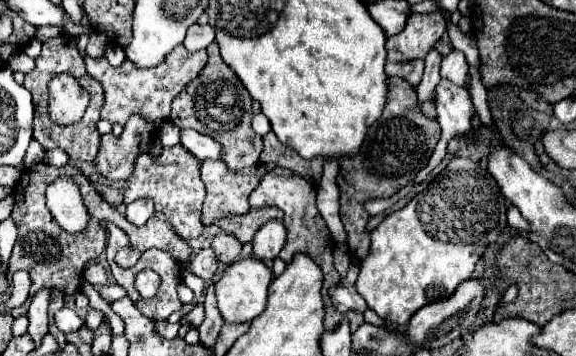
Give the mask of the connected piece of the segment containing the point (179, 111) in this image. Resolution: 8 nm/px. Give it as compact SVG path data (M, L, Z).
M212 42L206 50L208 50L208 64L200 72L200 76L194 78L178 94L178 98L174 98L170 120L178 128L194 128L206 136L210 132L212 138L218 140L218 144L222 144L222 160L244 158L244 168L248 168L258 162L262 152L262 138L250 126L252 98L238 80L238 76L234 76L234 72L226 64L222 64L218 44Z

